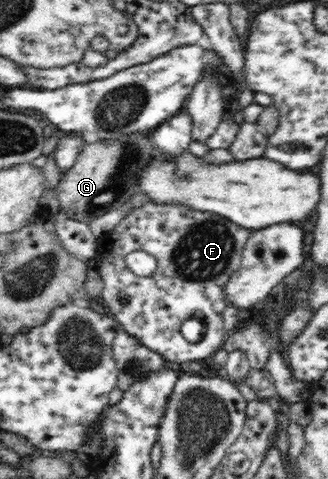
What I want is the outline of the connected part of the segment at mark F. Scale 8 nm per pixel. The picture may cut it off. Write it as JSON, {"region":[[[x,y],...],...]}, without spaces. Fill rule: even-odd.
{"region":[[[142,203],[113,230],[97,239],[96,269],[104,281],[100,300],[109,308],[121,330],[160,354],[167,362],[208,358],[222,348],[228,336],[222,320],[226,308],[223,288],[242,264],[242,253],[249,236],[249,229],[213,212],[202,212],[184,205]],[[135,250],[156,257],[154,274],[136,276],[127,267],[125,258]],[[120,294],[130,299],[127,305],[120,305]],[[189,318],[198,319],[206,328],[198,342],[190,343],[182,337],[180,326]]]}

